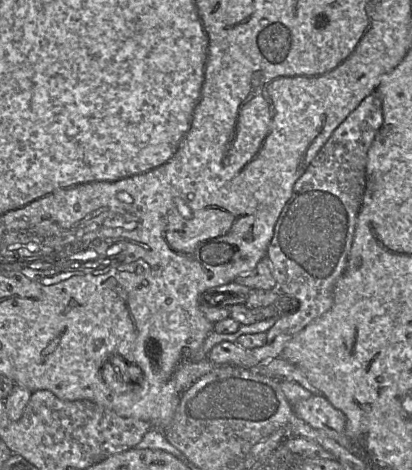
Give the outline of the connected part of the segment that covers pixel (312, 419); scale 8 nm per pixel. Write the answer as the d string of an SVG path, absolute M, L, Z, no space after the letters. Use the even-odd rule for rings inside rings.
M312 393L308 399L292 403L294 412L316 429L329 429L346 435L346 416L321 393Z

